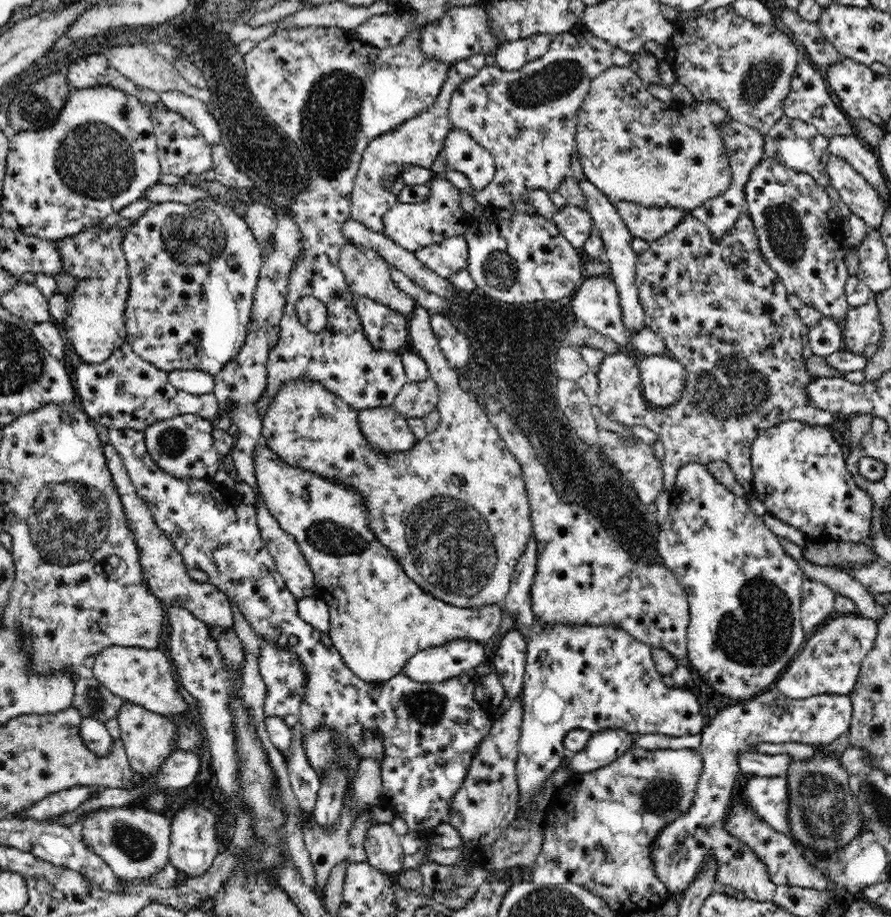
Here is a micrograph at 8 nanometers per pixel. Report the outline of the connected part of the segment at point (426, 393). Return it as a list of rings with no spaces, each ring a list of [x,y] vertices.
[[[428,378],[426,382],[406,384],[404,390],[396,396],[394,408],[406,418],[424,418],[438,408],[440,388],[438,384]]]

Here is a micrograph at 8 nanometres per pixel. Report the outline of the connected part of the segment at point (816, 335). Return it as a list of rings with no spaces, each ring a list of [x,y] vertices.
[[[822,318],[818,326],[810,328],[810,348],[814,356],[828,358],[844,346],[844,328],[832,318]]]

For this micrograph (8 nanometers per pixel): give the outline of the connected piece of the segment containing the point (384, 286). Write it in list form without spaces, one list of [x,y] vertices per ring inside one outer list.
[[[344,244],[340,250],[340,268],[342,274],[346,276],[346,288],[350,290],[350,296],[354,300],[372,300],[376,304],[388,306],[404,316],[412,314],[416,310],[416,302],[410,294],[406,294],[404,290],[400,290],[392,278],[392,270],[390,264],[374,250],[366,248],[366,246],[358,246],[358,244]]]

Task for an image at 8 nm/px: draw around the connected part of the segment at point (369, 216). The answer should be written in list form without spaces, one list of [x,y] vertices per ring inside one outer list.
[[[476,54],[470,56],[454,66],[450,66],[446,80],[442,84],[442,92],[436,96],[436,102],[422,112],[418,118],[406,120],[400,128],[396,128],[390,134],[378,136],[376,140],[370,142],[368,150],[364,152],[364,160],[360,166],[360,172],[354,182],[354,192],[352,192],[352,220],[360,222],[372,232],[384,234],[384,216],[400,202],[398,196],[390,192],[390,180],[402,178],[402,172],[406,166],[418,166],[418,168],[430,168],[438,154],[444,150],[446,138],[452,132],[452,122],[450,122],[450,100],[452,94],[458,90],[458,86],[472,78],[480,68],[486,66],[486,54]]]

